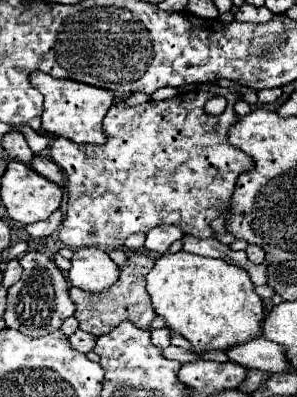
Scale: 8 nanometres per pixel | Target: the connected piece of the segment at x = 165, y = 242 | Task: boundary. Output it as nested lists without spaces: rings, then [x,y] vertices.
[[[170,224],[168,228],[156,226],[156,228],[152,228],[152,230],[148,232],[148,236],[146,236],[146,248],[148,248],[150,252],[164,254],[164,252],[170,248],[170,244],[176,242],[176,240],[180,240],[182,236],[184,236],[184,232],[182,232],[178,226],[174,226],[174,224]]]

